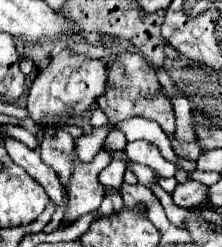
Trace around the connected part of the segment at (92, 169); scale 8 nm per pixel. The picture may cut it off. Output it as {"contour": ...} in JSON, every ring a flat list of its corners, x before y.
{"contour":[[50,126,44,128,38,150,42,154,42,160,46,160,46,164,50,164,58,172,58,176,62,178,64,186,68,186,68,192,70,192,70,204,68,204,64,220,60,222,60,228,66,228,68,222,76,222,80,216,88,212,94,212,104,198,104,186,98,182,98,172,110,164,112,160,110,154,106,150,100,150,90,164,80,164,74,160,74,154,72,154,74,138,66,132,66,128,50,128]]}

